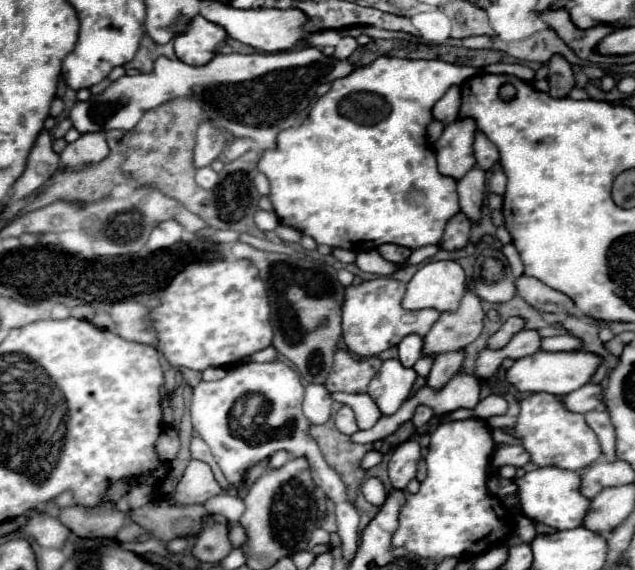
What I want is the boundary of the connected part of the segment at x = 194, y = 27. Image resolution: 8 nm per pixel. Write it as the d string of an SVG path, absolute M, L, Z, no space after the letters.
M194 16L186 28L174 36L174 54L178 60L190 66L204 66L228 40L226 30L206 20L204 16Z

